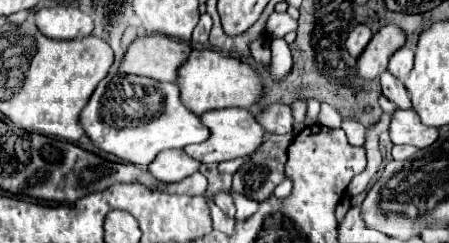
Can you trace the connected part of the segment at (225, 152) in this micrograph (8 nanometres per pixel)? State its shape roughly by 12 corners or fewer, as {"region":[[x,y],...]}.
{"region":[[244,108],[202,116],[210,138],[186,154],[202,164],[252,156],[266,130]]}

